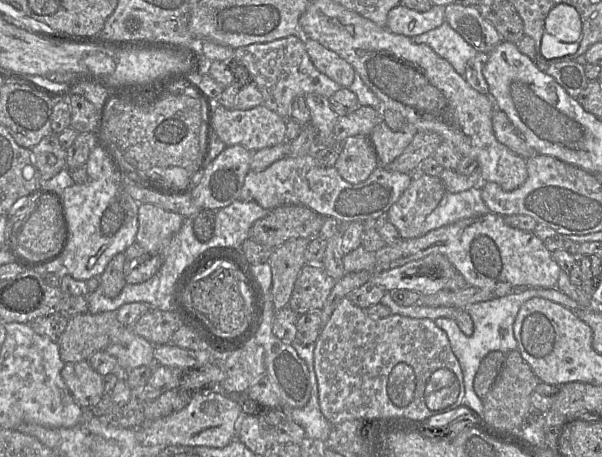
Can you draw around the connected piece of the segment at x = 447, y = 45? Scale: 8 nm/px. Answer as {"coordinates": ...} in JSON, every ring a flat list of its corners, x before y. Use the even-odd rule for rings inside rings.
{"coordinates":[[446,21,433,30,410,38,417,44,430,46,463,77,467,62,478,53]]}

